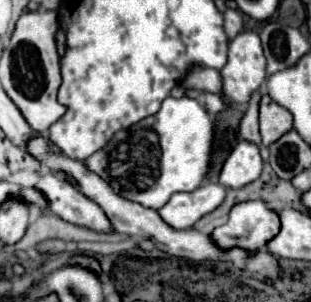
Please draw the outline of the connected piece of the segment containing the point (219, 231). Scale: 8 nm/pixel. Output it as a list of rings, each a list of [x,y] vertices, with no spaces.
[[[261,200],[233,206],[229,220],[211,232],[219,248],[263,248],[279,232],[277,214]]]

